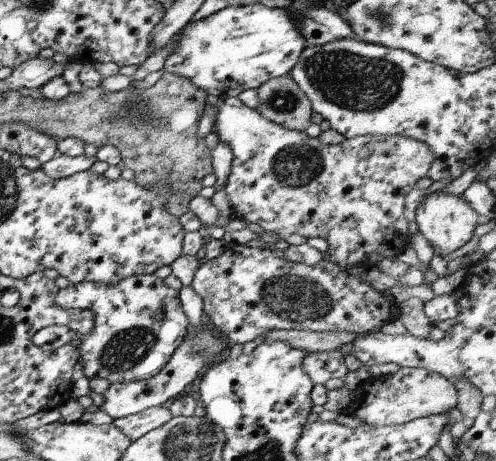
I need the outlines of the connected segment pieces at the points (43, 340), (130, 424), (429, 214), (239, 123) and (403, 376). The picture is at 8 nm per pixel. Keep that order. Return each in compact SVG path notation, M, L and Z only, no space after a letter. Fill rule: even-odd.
M153 274L135 275L118 281L110 287L87 280L69 283L65 288L58 289L54 296L54 303L59 308L81 308L92 311L94 321L91 330L85 334L79 334L69 330L63 324L51 324L37 330L31 337L31 341L41 351L53 351L69 344L73 338L77 338L80 341L77 347L78 360L83 365L83 374L88 380L97 377L105 379L109 384L145 380L157 374L165 366L169 356L179 346L187 332L188 320L181 308L178 291L165 286L162 280Z
M165 406L149 407L124 417L114 419L112 423L129 438L134 441L151 429L165 424L171 418L171 412Z
M442 191L428 193L415 208L414 220L420 233L429 246L433 255L443 256L461 248L472 236L478 222L478 214L471 209L461 195L451 195Z
M227 97L223 99L210 99L206 100L204 110L210 112L211 108L215 108L216 116L213 120L213 126L211 131L215 131L217 134L218 142L226 144L232 154L230 162L230 173L227 177L224 191L229 199L228 203L231 205L231 217L251 222L251 224L257 224L262 228L262 231L268 233L274 232L275 235L286 238L290 234L299 234L303 238L323 238L327 243L326 253L329 256L329 261L339 265L342 269L347 269L347 266L363 265L365 268L375 268L378 262L381 262L383 258L395 258L401 254L401 252L407 248L406 238L407 234L407 221L403 217L403 198L405 194L415 188L415 182L423 176L427 176L427 171L433 162L434 156L431 149L423 142L414 139L413 137L406 137L403 135L388 135L387 138L375 138L369 135L357 135L348 139L343 139L337 144L323 144L317 137L309 137L304 131L292 131L275 124L270 120L267 120L264 116L261 116L255 109L249 108L237 97ZM365 148L369 150L370 154L367 158L358 158L357 152Z
M399 367L392 375L370 377L353 393L353 416L371 426L402 425L429 415L440 415L456 403L456 388L443 375L427 369Z

